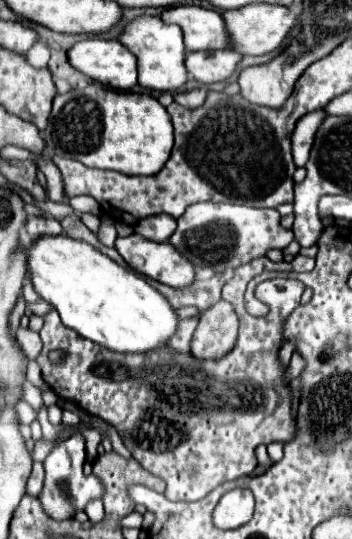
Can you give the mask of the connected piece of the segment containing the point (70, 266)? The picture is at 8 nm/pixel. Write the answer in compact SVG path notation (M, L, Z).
M56 236L56 238L42 238L34 246L30 240L26 242L28 252L28 266L32 272L32 284L36 292L52 306L56 306L62 324L66 328L76 330L82 338L88 338L112 352L124 352L124 354L148 354L162 346L168 346L170 338L176 336L180 318L176 314L176 308L156 290L152 288L142 276L138 276L132 270L122 268L114 260L110 260L106 254L96 250L92 244L74 240L68 236Z

